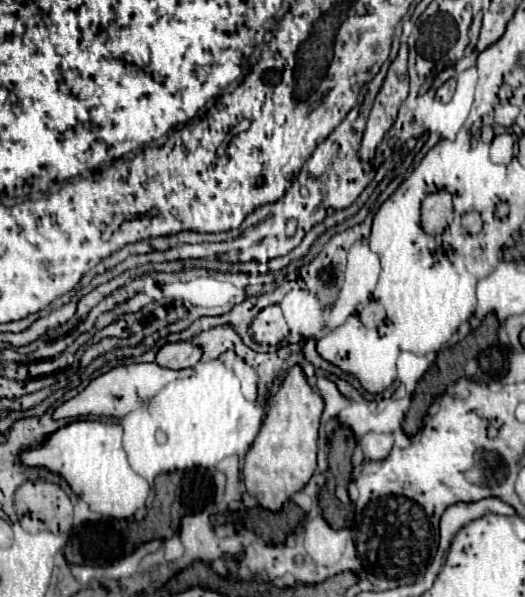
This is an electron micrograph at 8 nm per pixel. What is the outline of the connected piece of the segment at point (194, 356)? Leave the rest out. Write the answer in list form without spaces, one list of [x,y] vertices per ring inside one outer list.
[[[181,341],[181,343],[167,343],[165,347],[161,347],[155,361],[157,365],[167,369],[185,369],[193,367],[199,359],[201,359],[201,349],[191,345],[189,341]]]

